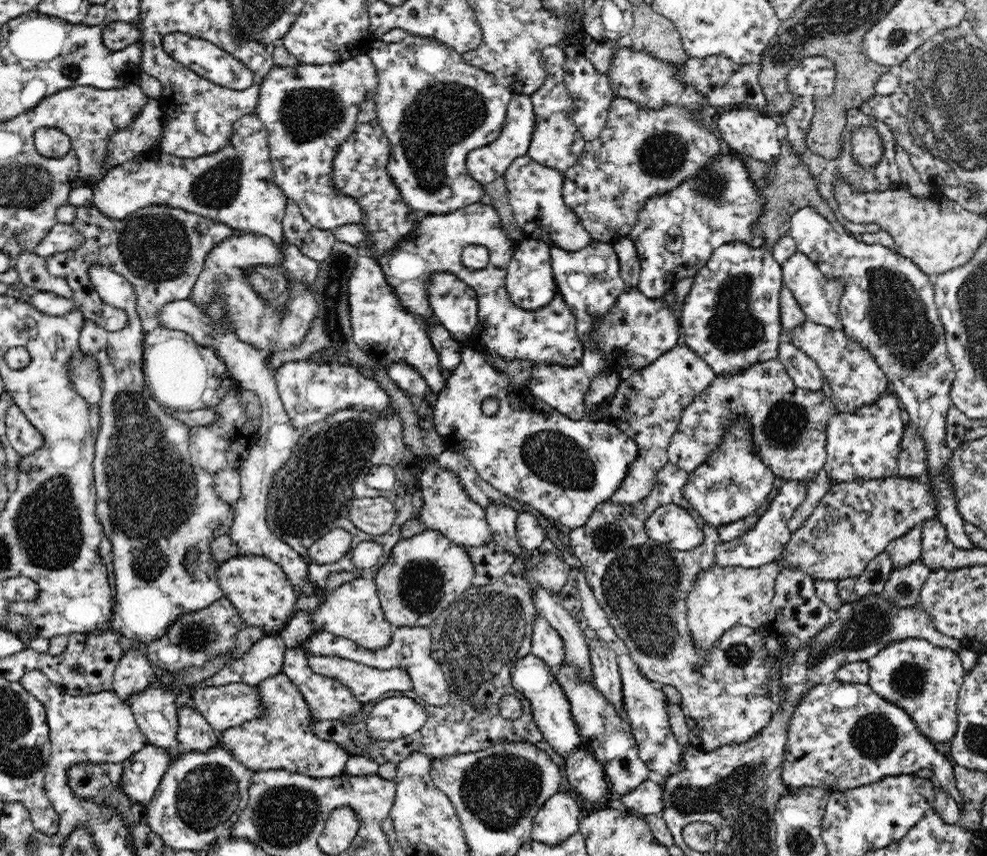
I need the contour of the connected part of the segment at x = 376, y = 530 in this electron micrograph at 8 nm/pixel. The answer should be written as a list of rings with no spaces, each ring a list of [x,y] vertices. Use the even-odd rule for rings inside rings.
[[[384,496],[354,498],[348,518],[354,527],[369,536],[383,535],[394,524],[395,508]]]

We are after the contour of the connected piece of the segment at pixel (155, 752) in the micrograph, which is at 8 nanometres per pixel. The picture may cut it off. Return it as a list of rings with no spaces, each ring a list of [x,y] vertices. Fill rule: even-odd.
[[[146,743],[123,762],[123,790],[120,794],[147,806],[160,787],[171,761],[168,751]]]

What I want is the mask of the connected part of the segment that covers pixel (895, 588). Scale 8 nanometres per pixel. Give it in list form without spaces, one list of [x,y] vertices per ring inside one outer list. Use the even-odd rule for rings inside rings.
[[[920,560],[893,568],[882,595],[902,608],[919,604],[922,585],[930,573],[930,567]]]

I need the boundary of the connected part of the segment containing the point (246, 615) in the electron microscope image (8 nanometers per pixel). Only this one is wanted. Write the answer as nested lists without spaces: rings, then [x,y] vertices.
[[[240,555],[223,561],[216,574],[224,597],[234,603],[248,626],[256,626],[264,632],[274,632],[285,627],[284,622],[299,598],[279,564],[258,555]]]

